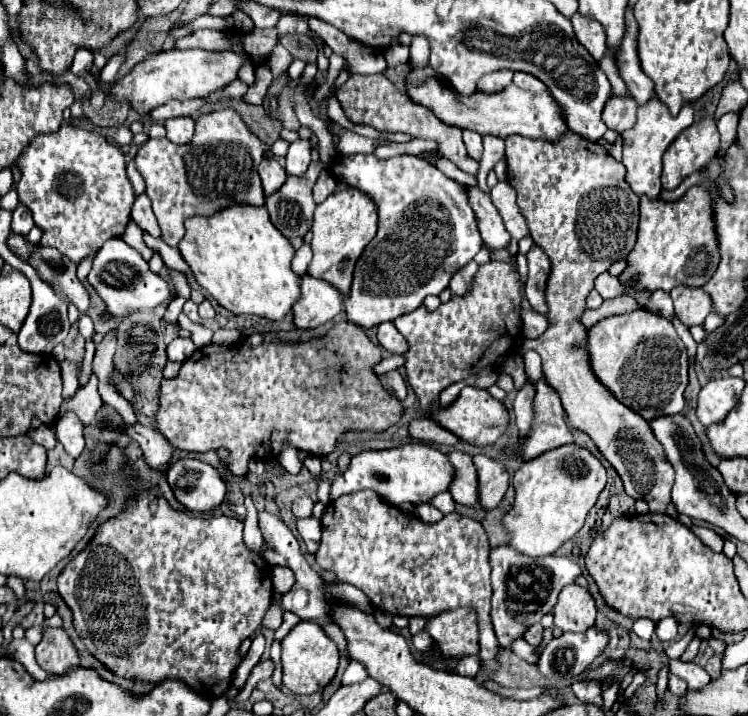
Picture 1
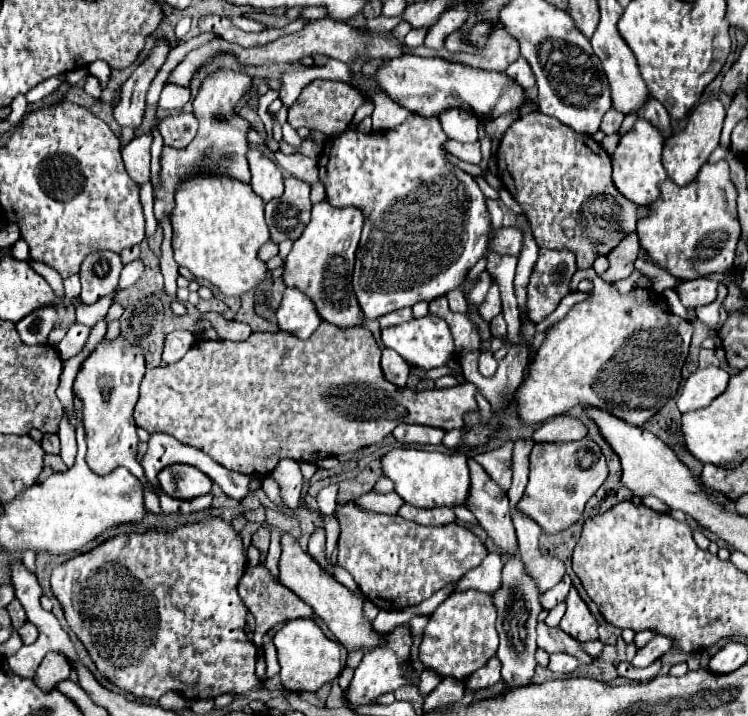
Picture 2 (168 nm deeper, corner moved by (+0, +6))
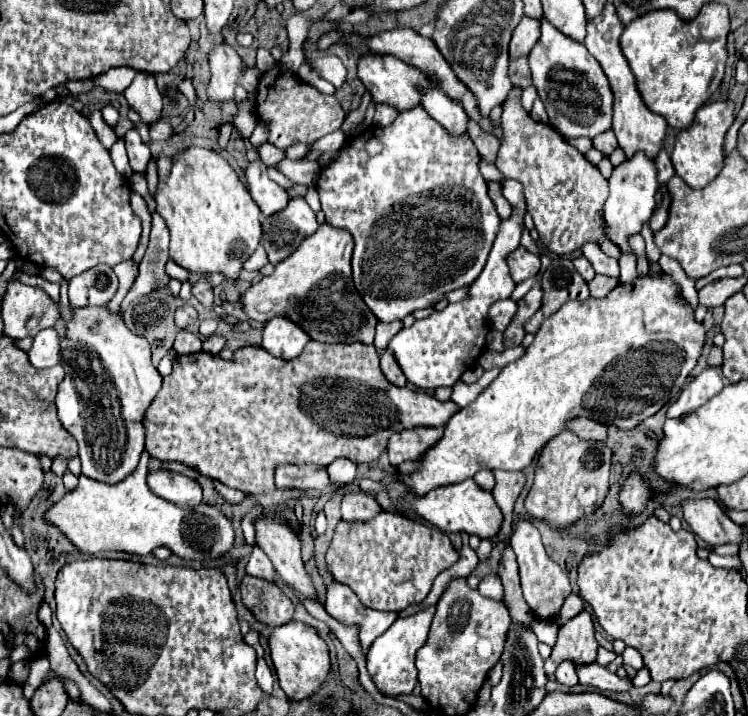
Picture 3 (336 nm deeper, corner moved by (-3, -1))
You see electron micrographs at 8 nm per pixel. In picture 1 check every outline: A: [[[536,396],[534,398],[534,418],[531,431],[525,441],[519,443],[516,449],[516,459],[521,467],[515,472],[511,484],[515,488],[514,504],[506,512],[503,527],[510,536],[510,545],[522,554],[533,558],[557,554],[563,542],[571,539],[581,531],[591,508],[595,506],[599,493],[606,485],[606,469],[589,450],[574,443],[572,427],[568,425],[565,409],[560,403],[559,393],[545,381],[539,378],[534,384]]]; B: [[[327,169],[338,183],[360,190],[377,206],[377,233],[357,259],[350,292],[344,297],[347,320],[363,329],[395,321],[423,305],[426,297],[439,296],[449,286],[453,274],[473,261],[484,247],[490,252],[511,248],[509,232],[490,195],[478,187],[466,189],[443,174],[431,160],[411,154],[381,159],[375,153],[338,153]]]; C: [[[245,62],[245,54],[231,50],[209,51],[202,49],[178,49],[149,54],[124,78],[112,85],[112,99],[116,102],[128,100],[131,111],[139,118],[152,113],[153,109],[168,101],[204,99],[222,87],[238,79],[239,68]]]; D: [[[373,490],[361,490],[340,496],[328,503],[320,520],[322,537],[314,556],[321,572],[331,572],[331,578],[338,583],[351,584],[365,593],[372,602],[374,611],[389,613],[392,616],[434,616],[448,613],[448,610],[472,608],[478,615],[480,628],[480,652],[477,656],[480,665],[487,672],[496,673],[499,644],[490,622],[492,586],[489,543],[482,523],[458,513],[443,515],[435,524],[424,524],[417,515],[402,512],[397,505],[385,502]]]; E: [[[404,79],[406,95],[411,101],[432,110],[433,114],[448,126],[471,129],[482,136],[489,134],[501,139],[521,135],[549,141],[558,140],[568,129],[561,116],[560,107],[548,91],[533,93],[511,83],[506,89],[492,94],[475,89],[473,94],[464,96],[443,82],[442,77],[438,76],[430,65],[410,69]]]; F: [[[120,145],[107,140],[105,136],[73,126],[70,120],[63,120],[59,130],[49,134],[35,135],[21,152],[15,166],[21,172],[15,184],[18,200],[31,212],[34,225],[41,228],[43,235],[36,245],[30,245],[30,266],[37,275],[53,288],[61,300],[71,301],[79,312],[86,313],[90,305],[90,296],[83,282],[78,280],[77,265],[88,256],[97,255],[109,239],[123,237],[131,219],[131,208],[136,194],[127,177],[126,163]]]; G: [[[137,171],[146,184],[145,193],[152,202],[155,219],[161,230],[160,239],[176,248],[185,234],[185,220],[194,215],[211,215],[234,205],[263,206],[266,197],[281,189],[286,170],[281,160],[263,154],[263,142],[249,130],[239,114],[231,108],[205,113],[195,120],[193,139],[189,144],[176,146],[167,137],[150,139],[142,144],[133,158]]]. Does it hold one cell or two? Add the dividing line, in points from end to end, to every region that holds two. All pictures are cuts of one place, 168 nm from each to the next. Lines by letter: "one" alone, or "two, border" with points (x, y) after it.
A: two, border (574, 443), (549, 449), (521, 462)
B: two, border (468, 189), (467, 199), (476, 217), (479, 235), (484, 246)
C: one
D: one
E: one
F: two, border (39, 242), (41, 245), (58, 249), (76, 265)
G: two, border (266, 155), (256, 167), (262, 192), (266, 196)

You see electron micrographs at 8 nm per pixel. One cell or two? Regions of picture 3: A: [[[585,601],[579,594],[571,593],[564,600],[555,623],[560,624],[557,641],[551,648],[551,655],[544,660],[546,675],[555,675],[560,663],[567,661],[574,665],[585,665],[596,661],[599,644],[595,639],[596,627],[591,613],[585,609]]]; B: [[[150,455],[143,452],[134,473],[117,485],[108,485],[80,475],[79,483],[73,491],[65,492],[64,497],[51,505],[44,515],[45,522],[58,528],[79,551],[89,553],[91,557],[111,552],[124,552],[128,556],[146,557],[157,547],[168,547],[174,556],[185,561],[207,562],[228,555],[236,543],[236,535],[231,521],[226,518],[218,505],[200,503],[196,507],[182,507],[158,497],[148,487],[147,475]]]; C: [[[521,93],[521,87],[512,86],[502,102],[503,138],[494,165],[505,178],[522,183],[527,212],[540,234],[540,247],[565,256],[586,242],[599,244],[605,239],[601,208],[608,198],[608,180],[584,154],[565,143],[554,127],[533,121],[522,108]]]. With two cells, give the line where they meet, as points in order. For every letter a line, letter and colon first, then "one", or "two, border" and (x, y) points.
A: two, border (585, 609), (573, 616), (561, 625)
B: one
C: one

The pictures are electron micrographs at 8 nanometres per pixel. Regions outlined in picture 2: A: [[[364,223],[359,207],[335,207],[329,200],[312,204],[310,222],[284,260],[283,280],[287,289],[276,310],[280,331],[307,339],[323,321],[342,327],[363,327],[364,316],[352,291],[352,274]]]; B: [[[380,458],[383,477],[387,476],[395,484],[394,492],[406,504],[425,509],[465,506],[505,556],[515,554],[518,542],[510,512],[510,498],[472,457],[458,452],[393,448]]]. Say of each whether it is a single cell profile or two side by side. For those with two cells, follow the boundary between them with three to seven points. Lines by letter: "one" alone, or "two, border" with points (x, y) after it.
A: two, border (287, 287), (295, 286), (304, 291), (312, 299), (323, 320)
B: two, border (468, 457), (469, 484), (465, 505)

